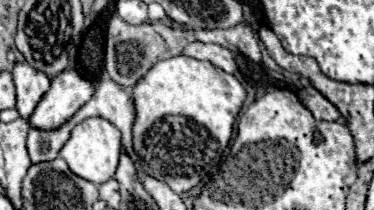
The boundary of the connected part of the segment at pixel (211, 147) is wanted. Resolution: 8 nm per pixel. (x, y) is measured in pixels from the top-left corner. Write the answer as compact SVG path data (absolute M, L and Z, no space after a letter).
M188 56L154 64L132 88L136 104L134 152L146 174L168 184L176 194L198 186L218 164L232 138L232 126L246 100L244 86L222 68Z

